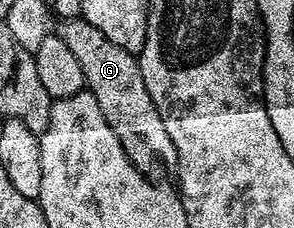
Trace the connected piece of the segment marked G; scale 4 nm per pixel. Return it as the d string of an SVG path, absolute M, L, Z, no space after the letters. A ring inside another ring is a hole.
M83 18L61 20L58 25L56 35L61 36L64 45L71 49L71 54L75 54L83 69L85 88L93 95L95 102L99 102L99 110L103 110L107 126L115 130L133 165L148 177L152 177L161 164L176 165L177 155L171 134L167 134L167 126L163 126L163 118L159 118L159 110L155 110L155 102L151 102L151 94L147 94L147 86L143 86L138 57L115 46L115 42L108 40Z

